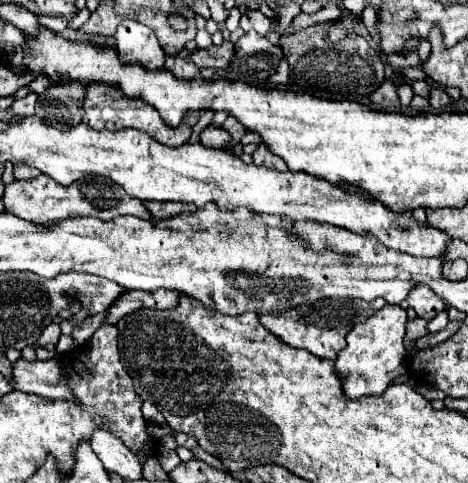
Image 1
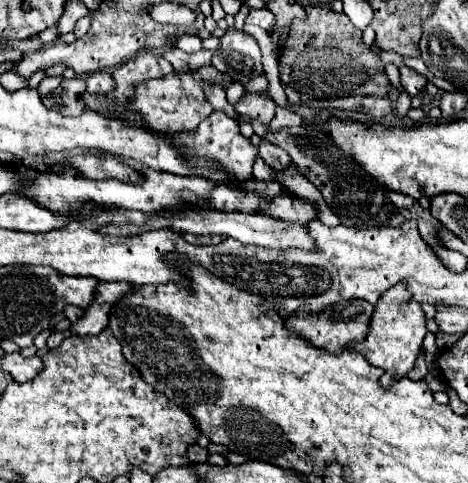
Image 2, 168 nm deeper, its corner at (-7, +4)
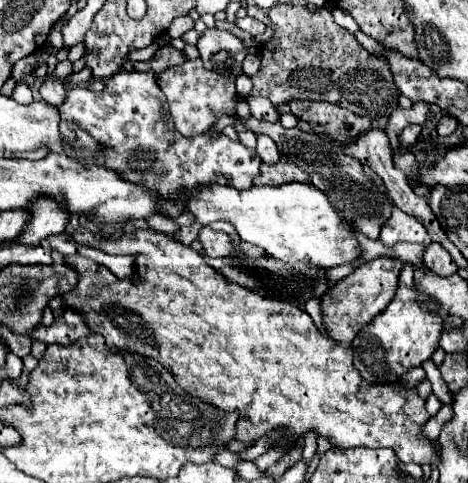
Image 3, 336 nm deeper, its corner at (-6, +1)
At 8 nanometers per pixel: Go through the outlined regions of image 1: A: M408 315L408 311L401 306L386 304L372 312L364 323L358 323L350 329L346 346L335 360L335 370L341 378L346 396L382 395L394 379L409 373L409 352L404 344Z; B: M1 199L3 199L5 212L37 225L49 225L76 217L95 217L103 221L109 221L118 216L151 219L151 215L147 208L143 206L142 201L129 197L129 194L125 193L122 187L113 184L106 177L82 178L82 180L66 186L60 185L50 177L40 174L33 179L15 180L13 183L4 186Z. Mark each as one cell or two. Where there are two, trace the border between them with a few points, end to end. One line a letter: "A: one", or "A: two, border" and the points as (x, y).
A: one
B: one

